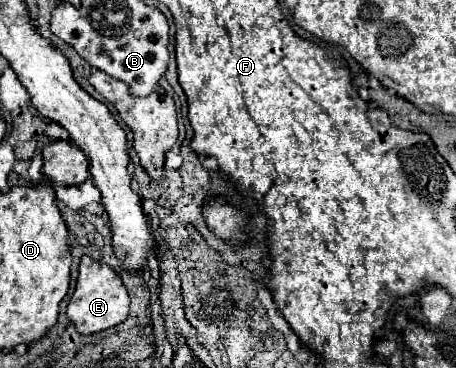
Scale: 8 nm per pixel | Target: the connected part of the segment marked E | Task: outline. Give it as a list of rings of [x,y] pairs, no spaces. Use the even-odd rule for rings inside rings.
[[[83,255],[79,265],[77,287],[67,305],[67,317],[73,321],[77,331],[83,335],[97,333],[119,325],[121,321],[127,319],[127,315],[129,315],[129,295],[119,275],[107,263],[99,263],[93,257]]]

